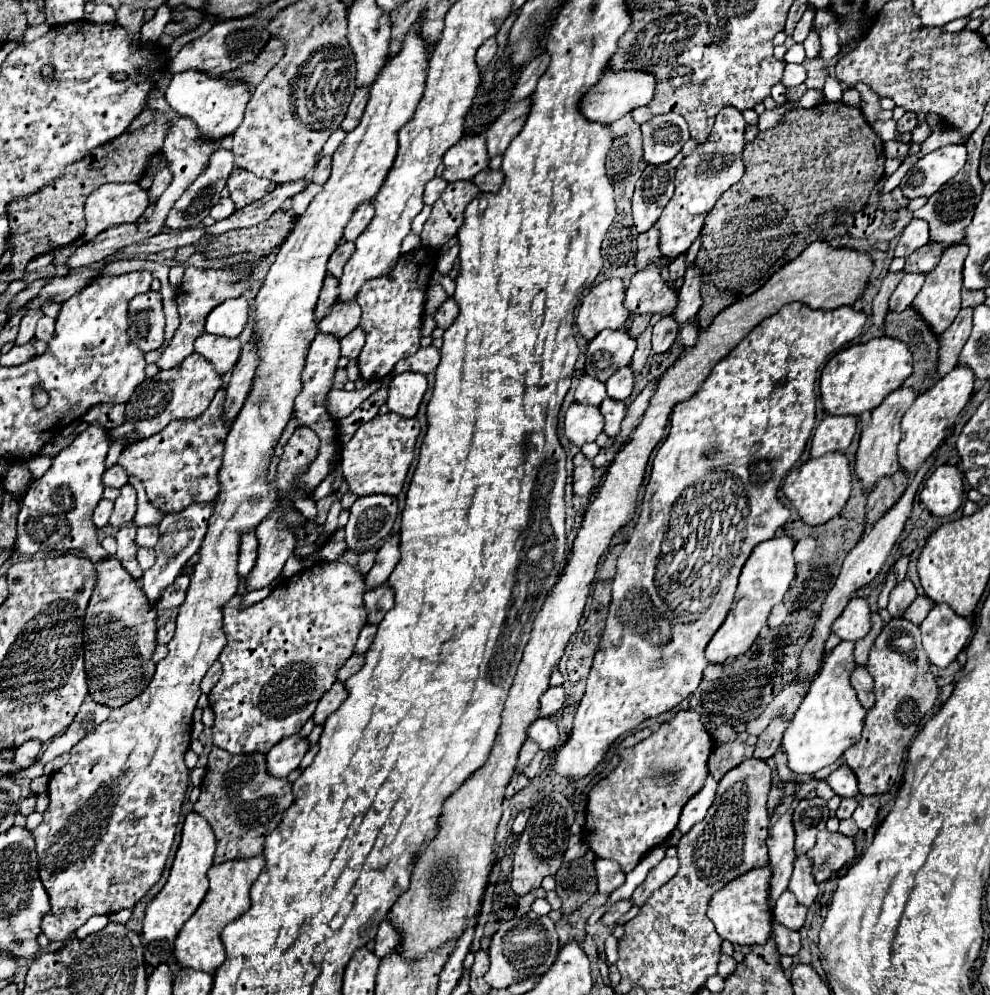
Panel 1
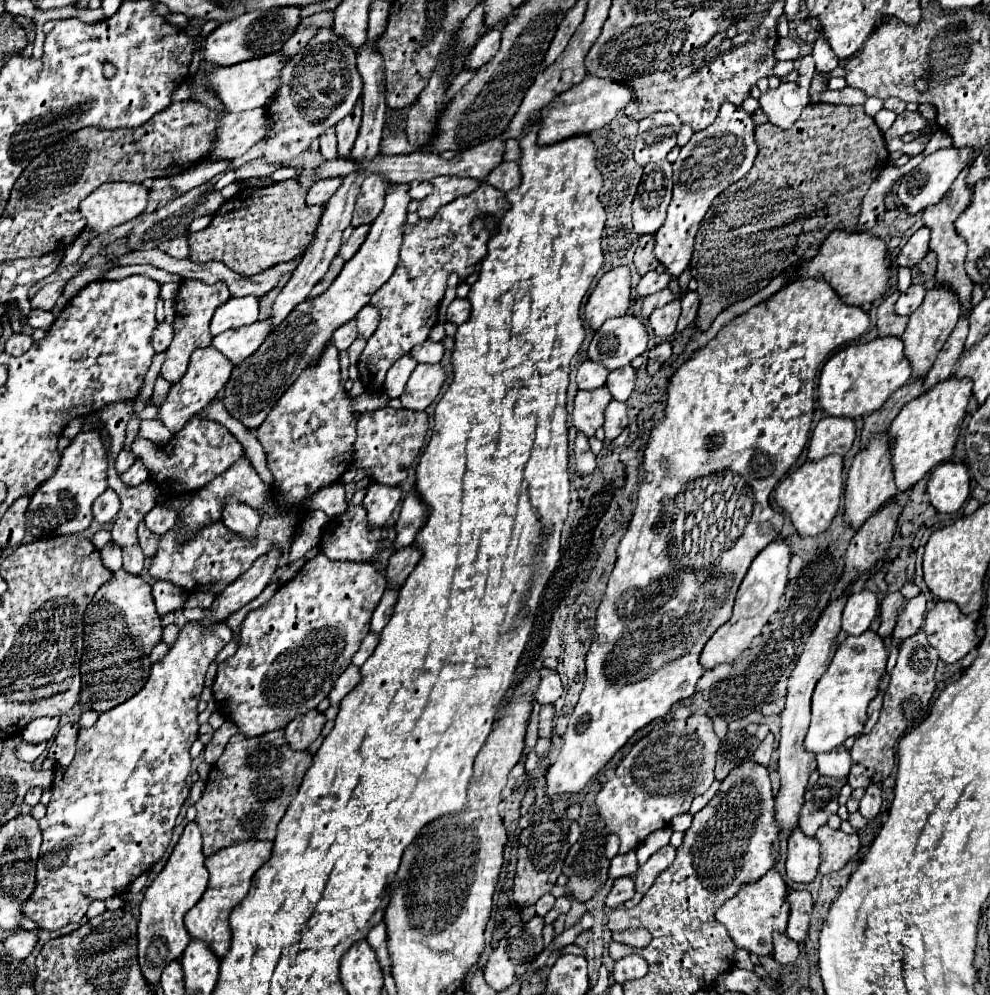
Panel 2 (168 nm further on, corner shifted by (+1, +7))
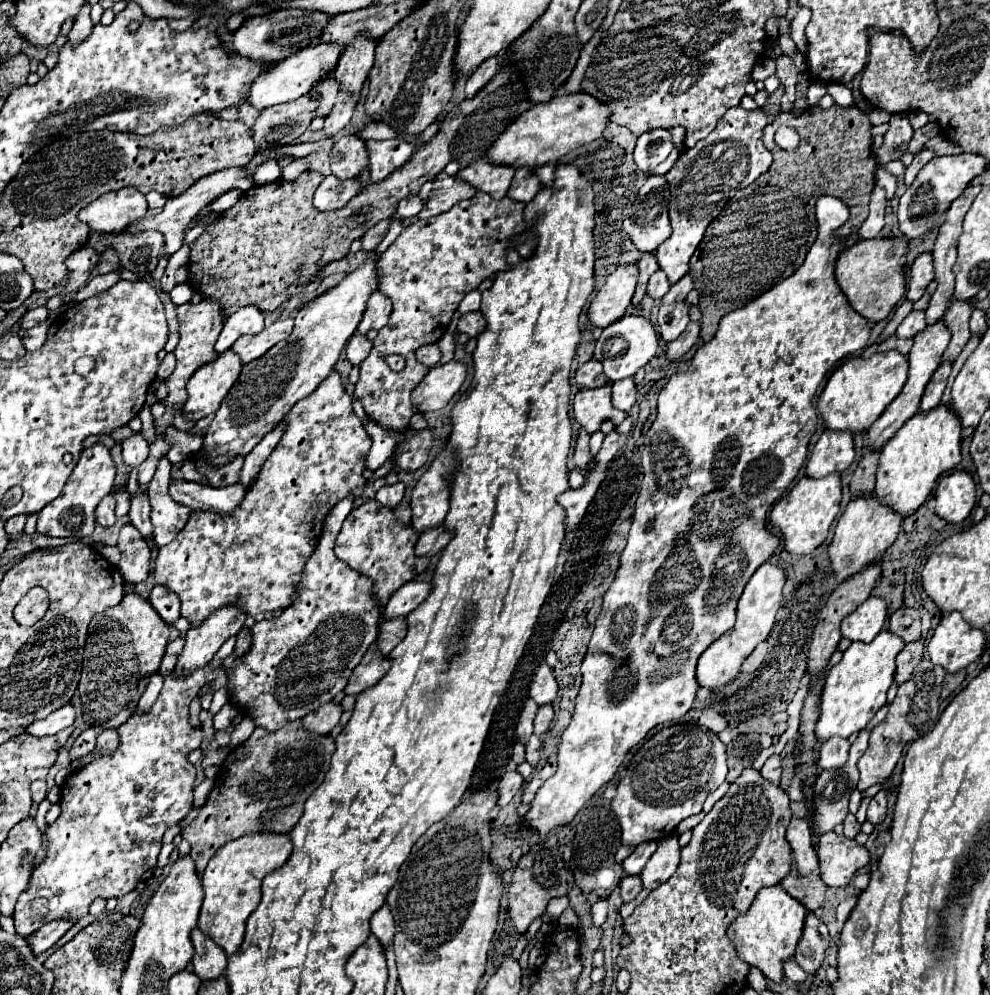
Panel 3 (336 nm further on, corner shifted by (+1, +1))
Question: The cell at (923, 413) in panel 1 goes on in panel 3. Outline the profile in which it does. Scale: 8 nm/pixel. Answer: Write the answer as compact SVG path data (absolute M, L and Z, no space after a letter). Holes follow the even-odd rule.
M938 405L928 413L910 417L898 429L898 435L894 435L882 449L876 473L878 497L904 517L916 511L928 499L936 479L960 463L960 431L960 419L950 405Z

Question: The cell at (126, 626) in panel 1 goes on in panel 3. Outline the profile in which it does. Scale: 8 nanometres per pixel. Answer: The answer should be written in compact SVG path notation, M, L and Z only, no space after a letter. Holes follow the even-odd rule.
M126 593L118 605L94 615L88 627L84 669L78 685L84 723L98 731L122 725L136 711L148 677L160 667L166 645L168 625L138 593Z

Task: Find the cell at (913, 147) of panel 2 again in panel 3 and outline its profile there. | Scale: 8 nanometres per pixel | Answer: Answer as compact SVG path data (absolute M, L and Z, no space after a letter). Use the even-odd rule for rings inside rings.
M928 149L920 151L918 155L914 155L914 161L906 167L906 173L904 173L904 181L906 181L906 185L910 185L910 183L914 181L916 173L918 173L918 171L920 171L932 157L934 157L934 151L928 151Z

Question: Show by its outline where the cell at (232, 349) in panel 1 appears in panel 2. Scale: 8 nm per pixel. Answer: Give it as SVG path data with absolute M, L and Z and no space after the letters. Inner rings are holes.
M270 319L238 329L228 329L212 339L212 347L222 351L234 365L238 365L264 343L270 331L272 331Z

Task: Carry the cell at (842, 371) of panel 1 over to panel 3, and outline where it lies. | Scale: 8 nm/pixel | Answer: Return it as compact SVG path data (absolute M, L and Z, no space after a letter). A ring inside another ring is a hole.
M898 351L874 353L872 357L854 357L844 361L824 385L818 397L818 411L832 431L866 431L882 415L882 411L896 399L908 377L908 357Z

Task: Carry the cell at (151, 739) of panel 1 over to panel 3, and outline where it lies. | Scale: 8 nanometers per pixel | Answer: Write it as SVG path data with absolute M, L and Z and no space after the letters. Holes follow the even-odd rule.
M230 637L218 649L214 659L200 669L192 669L182 675L178 675L178 671L168 673L156 703L146 713L136 711L126 723L118 727L120 743L116 751L112 751L112 755L110 753L94 755L90 763L86 763L84 767L68 775L60 791L62 813L54 823L48 825L44 833L46 857L40 865L34 867L30 885L16 903L14 925L18 935L26 937L34 933L38 927L62 917L72 923L78 923L80 917L88 915L88 909L96 897L102 897L102 899L124 897L134 889L140 877L156 865L156 857L162 849L162 835L170 827L178 825L192 807L196 769L188 761L188 753L194 749L200 749L202 729L190 725L188 705L204 687L206 677L214 669L218 669L228 655L232 655L234 643L236 643L236 637Z

